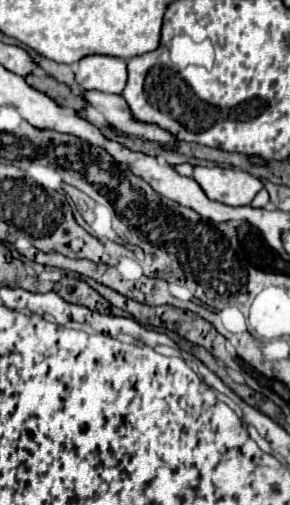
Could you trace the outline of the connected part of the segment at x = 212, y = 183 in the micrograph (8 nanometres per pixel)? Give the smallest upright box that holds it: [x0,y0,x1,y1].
[192,166,264,208]

